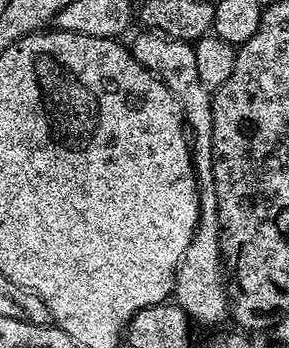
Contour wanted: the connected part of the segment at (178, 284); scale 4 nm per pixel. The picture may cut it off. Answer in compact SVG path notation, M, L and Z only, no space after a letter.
M142 30L129 45L130 53L155 76L159 76L172 90L172 94L182 107L182 119L185 120L189 139L192 141L194 173L198 175L198 228L194 231L192 242L178 267L174 281L173 299L190 316L195 325L218 324L227 319L230 311L228 295L228 273L222 262L220 246L220 226L218 225L218 203L212 174L212 92L200 82L200 73L196 71L196 54L193 43L174 40L158 31Z

